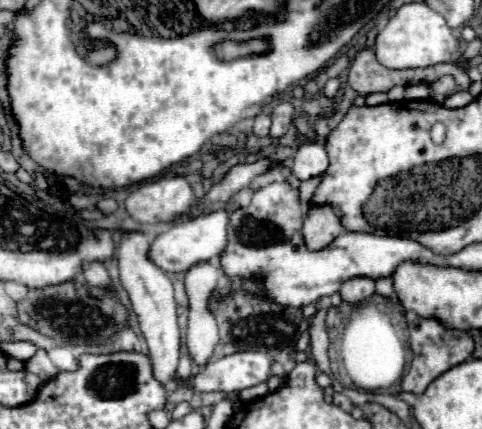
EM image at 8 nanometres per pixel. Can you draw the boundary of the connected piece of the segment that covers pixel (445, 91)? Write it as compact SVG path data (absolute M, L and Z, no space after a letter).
M442 76L440 80L436 80L436 82L432 82L432 100L436 100L436 102L444 102L450 94L454 94L456 92L456 82L454 82L454 78L452 76Z

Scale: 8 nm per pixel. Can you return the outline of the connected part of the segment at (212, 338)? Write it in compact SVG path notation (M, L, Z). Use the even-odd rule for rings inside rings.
M206 260L206 262L198 262L194 266L190 266L186 270L186 278L184 278L184 288L186 288L186 296L188 296L188 332L186 332L186 344L190 350L192 360L198 366L206 366L214 354L214 348L218 344L218 322L214 318L214 314L208 308L208 302L216 290L216 280L218 280L218 268L214 262Z

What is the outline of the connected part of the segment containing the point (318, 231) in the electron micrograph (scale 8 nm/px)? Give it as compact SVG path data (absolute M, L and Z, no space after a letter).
M308 202L308 210L302 226L302 234L308 250L326 248L342 232L344 232L344 226L340 218L334 214L334 208L330 204Z

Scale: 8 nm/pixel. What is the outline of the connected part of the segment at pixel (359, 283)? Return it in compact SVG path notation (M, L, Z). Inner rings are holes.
M356 276L356 278L350 278L342 284L340 292L344 302L350 302L350 304L358 304L358 302L364 302L366 298L370 298L374 294L374 280L372 278L366 278L366 276Z

